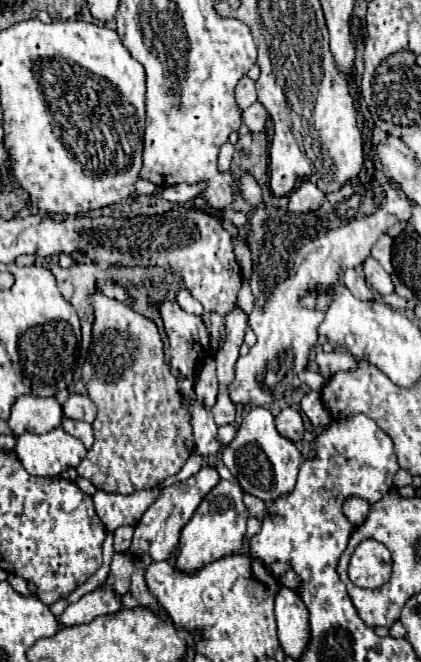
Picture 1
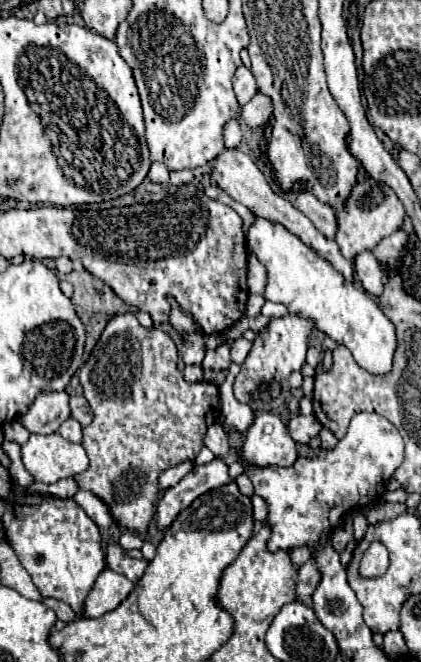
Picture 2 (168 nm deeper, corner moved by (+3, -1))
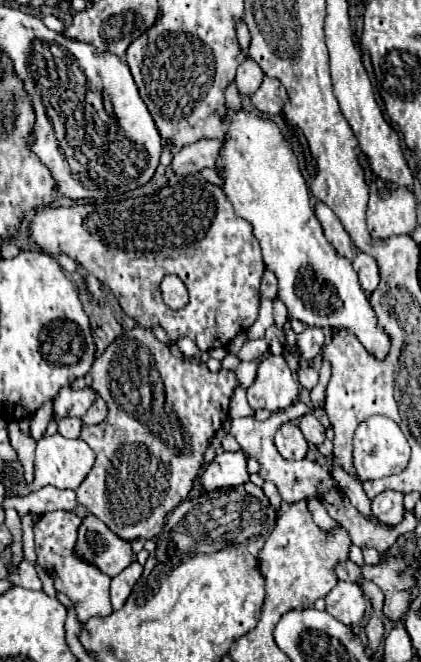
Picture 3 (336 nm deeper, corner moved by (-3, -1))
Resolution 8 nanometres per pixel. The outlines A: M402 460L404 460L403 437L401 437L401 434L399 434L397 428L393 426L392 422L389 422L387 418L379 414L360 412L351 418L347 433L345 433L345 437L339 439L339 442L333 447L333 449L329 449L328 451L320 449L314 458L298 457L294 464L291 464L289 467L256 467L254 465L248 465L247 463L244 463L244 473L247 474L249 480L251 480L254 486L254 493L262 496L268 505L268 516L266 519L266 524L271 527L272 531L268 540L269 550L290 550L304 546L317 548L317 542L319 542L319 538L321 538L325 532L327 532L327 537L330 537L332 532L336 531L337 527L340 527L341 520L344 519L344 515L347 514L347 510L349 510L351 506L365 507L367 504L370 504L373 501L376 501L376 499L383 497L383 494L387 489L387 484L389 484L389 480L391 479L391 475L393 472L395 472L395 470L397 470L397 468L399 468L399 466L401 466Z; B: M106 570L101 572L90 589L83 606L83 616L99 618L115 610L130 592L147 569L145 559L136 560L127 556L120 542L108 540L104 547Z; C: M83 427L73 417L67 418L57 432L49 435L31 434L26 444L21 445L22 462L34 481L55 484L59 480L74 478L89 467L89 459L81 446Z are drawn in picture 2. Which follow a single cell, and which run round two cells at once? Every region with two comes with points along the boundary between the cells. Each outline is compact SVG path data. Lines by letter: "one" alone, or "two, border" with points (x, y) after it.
A: one
B: two, border (106, 569), (112, 569), (122, 575), (126, 575), (134, 582)
C: two, border (57, 431), (62, 437), (80, 443)

